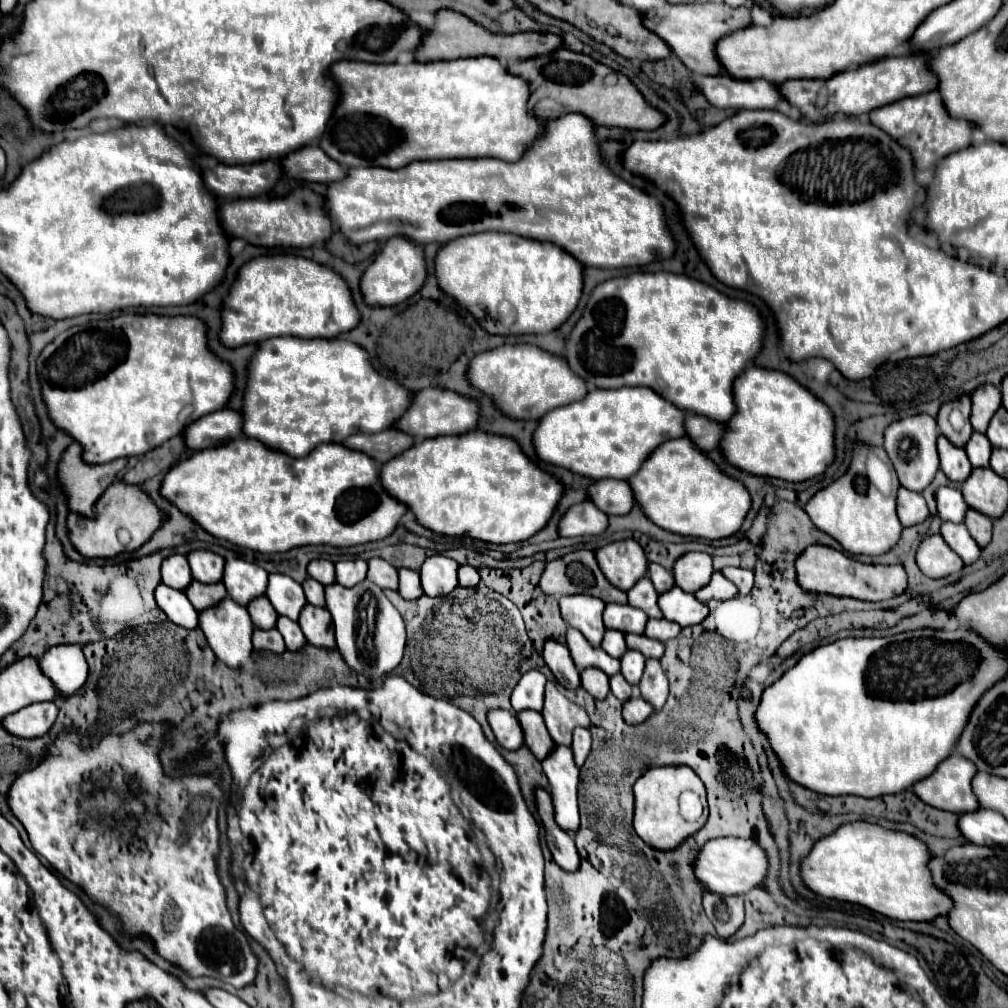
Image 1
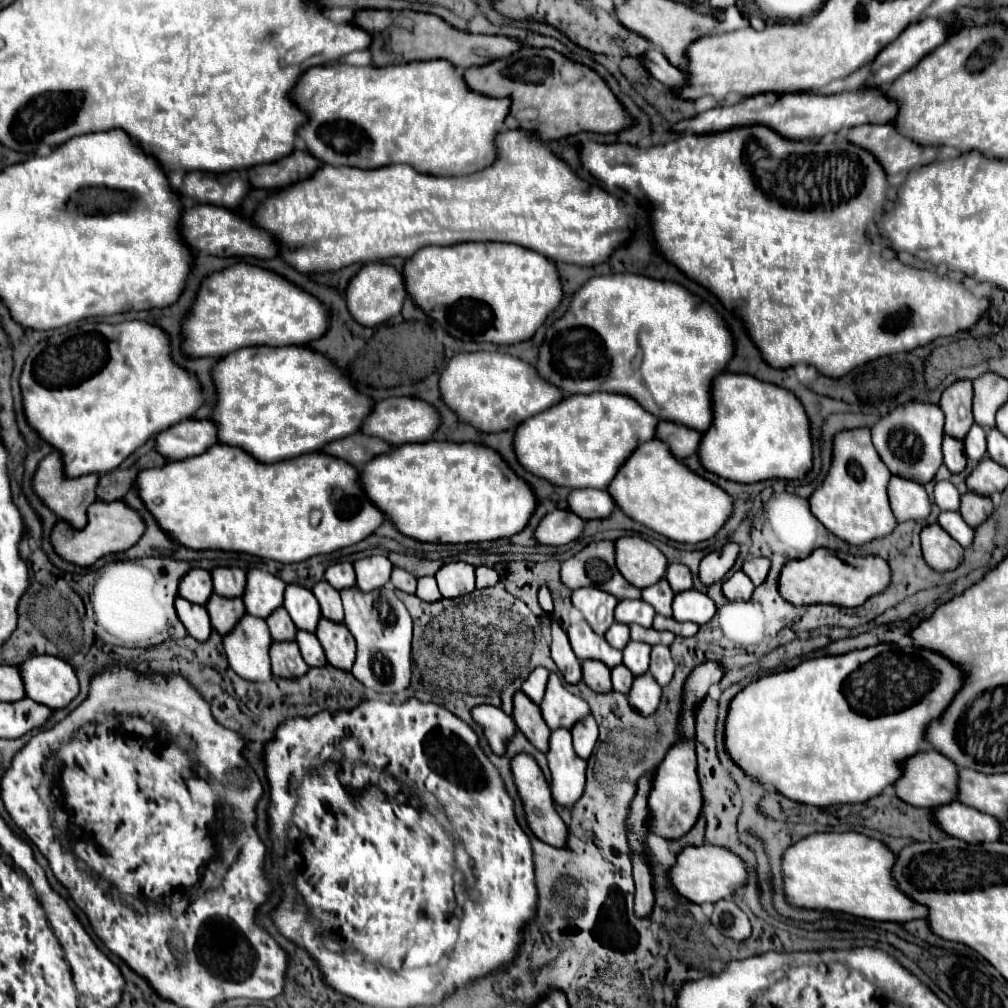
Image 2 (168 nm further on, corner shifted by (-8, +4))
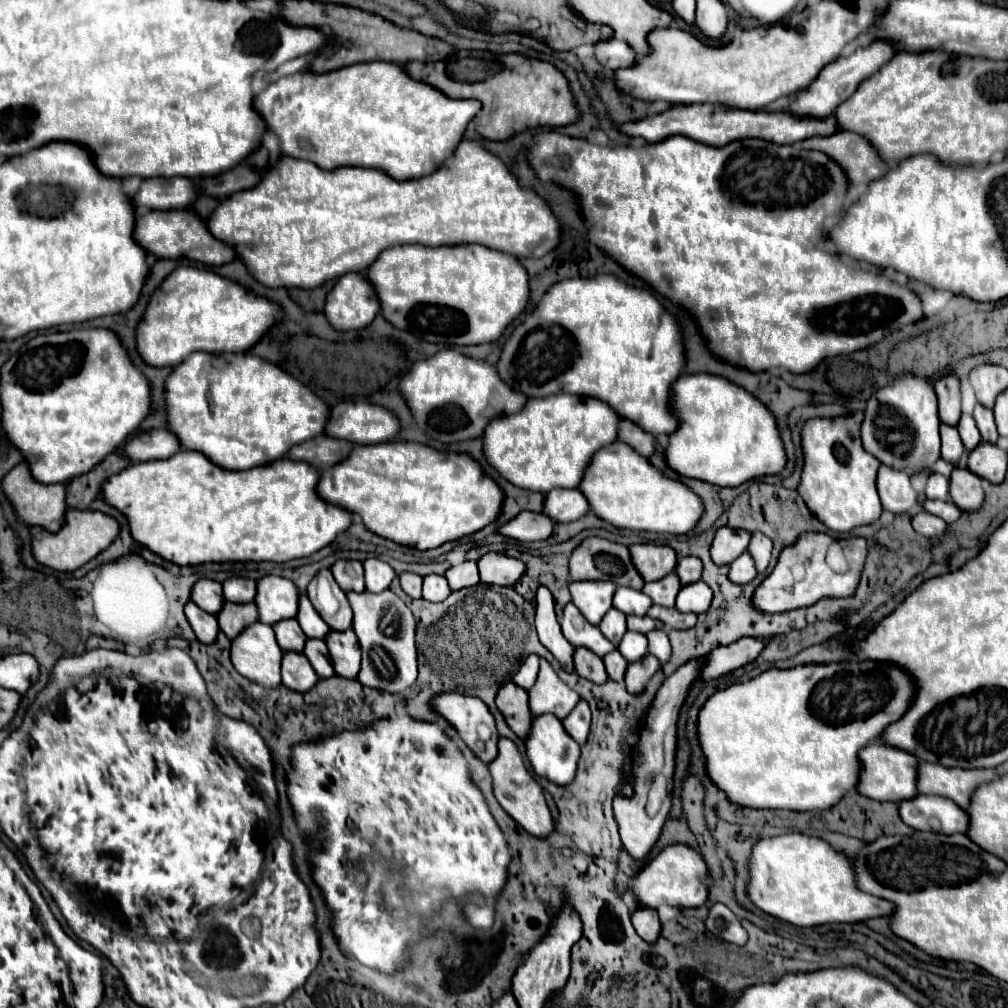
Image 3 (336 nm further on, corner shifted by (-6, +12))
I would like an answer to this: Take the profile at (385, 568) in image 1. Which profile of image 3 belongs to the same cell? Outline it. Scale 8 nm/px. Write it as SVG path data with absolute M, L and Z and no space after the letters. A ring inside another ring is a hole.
M411 572L401 574L401 588L411 598L421 598L421 582L423 582L423 578L417 574L411 574Z

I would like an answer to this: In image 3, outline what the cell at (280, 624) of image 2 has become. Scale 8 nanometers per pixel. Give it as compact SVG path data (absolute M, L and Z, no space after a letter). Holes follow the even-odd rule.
M283 620L283 622L277 622L273 626L275 630L275 636L277 636L277 642L281 646L283 652L301 652L305 642L307 642L307 636L303 634L303 630L299 630L299 624L297 620Z

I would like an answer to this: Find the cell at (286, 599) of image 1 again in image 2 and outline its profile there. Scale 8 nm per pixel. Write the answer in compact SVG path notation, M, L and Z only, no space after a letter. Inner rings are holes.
M287 584L283 606L289 612L289 616L293 618L297 628L315 632L321 610L319 610L319 604L309 588L299 586L299 584Z

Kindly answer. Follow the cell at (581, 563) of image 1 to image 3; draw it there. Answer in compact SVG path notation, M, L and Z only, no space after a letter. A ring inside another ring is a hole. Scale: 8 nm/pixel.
M585 538L571 554L571 580L591 580L591 576L609 576L603 580L633 590L643 588L643 578L631 562L629 548L603 538Z

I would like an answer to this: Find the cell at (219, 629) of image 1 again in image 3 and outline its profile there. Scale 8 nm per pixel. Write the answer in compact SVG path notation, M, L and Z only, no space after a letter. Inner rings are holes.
M263 622L245 628L231 646L231 662L235 670L267 688L281 684L281 658L283 652L275 642L275 634L271 626Z

